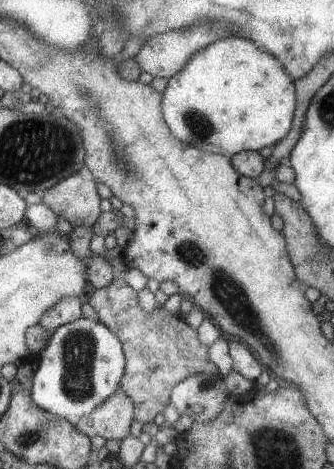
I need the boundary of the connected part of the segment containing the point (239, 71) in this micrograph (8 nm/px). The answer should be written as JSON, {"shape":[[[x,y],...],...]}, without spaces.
{"shape":[[[222,39],[206,49],[198,49],[188,57],[188,61],[166,79],[162,91],[162,115],[166,115],[166,124],[178,139],[190,143],[206,153],[235,155],[242,149],[254,149],[258,152],[264,145],[280,141],[292,122],[294,111],[293,79],[269,52],[262,51],[248,39]]]}

